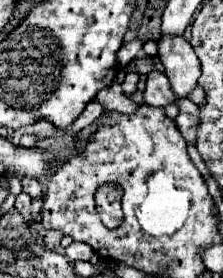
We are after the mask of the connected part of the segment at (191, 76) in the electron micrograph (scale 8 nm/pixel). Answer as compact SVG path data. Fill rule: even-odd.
M167 36L159 42L159 60L165 66L165 76L169 78L177 100L187 98L201 76L199 58L195 56L191 44L183 36Z

